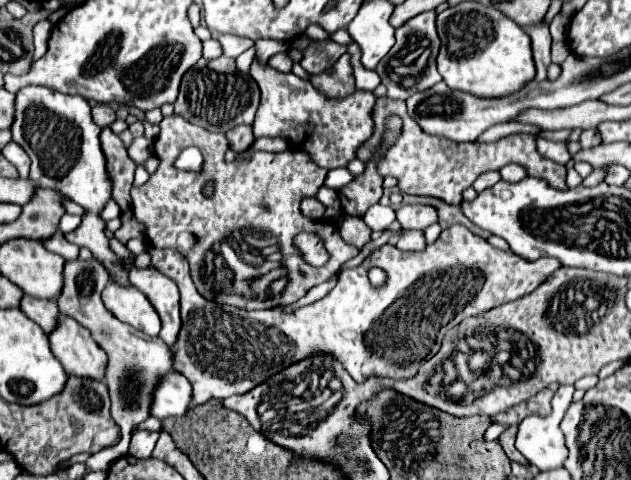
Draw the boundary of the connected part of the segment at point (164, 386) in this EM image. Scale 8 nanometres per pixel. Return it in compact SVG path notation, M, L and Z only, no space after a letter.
M171 372L157 384L157 392L153 392L153 408L151 416L163 420L169 416L183 416L189 410L191 402L191 384L181 376Z

